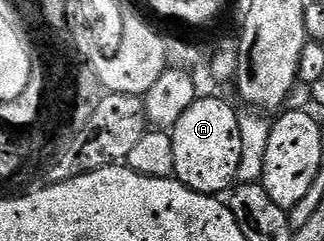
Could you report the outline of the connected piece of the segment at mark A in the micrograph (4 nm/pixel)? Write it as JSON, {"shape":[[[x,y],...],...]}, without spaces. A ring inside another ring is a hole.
{"shape":[[[198,97],[191,108],[179,116],[177,123],[171,127],[171,133],[175,144],[173,172],[177,181],[195,192],[214,196],[224,195],[237,182],[239,160],[243,156],[243,140],[239,114],[233,111],[231,103],[221,98]]]}

